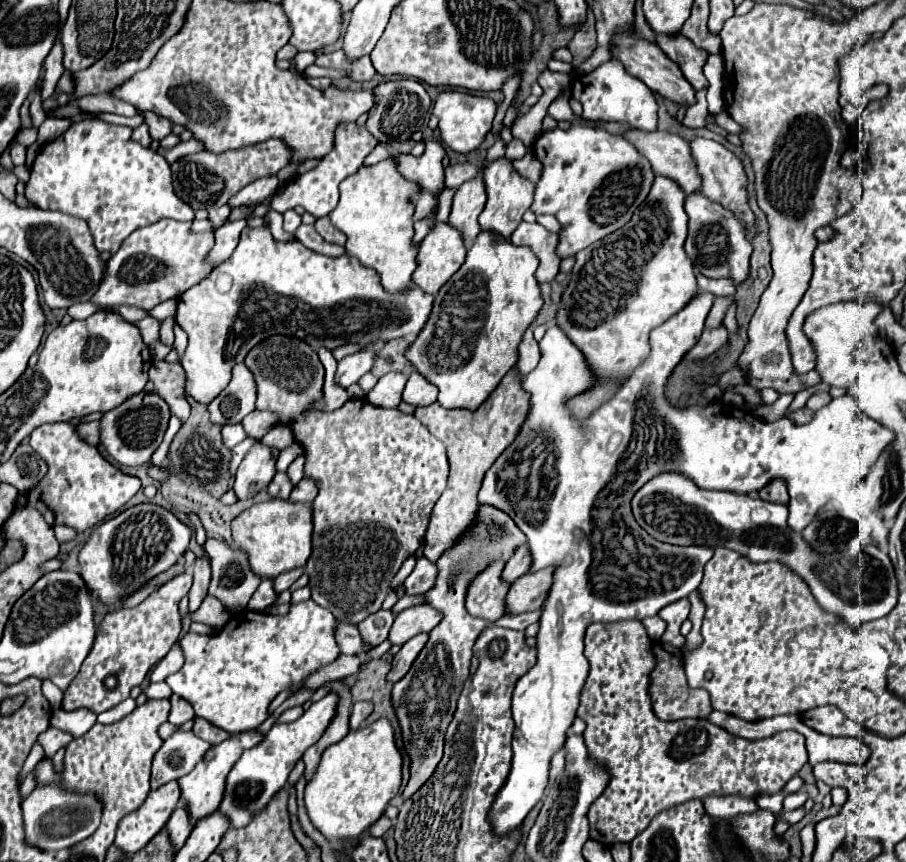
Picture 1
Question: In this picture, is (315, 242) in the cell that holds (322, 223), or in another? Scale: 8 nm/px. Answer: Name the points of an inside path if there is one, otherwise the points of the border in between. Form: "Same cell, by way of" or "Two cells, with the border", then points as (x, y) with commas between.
Two cells, with the border (314, 225), (315, 230), (317, 230), (317, 232), (327, 242), (338, 244), (345, 247)

